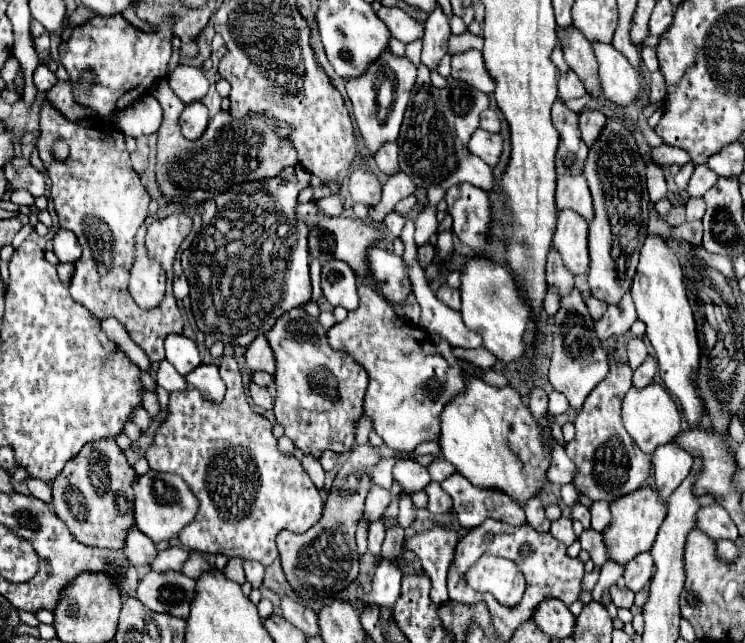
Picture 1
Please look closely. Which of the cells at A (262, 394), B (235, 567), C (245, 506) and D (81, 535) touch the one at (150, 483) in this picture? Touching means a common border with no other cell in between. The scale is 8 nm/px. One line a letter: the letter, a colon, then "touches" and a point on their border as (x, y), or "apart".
A: apart
B: apart
C: touches (190, 490)
D: touches (134, 499)

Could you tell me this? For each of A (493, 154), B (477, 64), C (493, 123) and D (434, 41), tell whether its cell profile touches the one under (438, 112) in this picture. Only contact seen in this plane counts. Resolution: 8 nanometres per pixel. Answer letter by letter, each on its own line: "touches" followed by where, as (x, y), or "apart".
A: touches (473, 153)
B: touches (472, 87)
C: touches (480, 116)
D: touches (426, 65)

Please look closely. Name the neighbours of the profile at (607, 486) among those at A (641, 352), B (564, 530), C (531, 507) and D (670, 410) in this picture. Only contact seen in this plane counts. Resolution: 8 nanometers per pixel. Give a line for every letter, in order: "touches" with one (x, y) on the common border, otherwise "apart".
A: touches (628, 364)
B: apart
C: apart
D: touches (627, 430)

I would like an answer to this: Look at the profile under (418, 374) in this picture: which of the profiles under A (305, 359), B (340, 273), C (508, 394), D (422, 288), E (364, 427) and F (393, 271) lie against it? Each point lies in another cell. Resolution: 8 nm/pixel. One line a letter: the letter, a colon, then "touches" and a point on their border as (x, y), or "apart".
A: touches (357, 363)
B: touches (358, 298)
C: touches (446, 405)
D: touches (425, 329)
E: touches (370, 419)
F: touches (383, 296)

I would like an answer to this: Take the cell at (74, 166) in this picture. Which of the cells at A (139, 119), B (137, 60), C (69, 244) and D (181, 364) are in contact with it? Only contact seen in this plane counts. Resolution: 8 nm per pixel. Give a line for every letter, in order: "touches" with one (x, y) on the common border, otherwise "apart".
A: touches (118, 128)
B: touches (101, 118)
C: touches (77, 241)
D: touches (164, 341)

